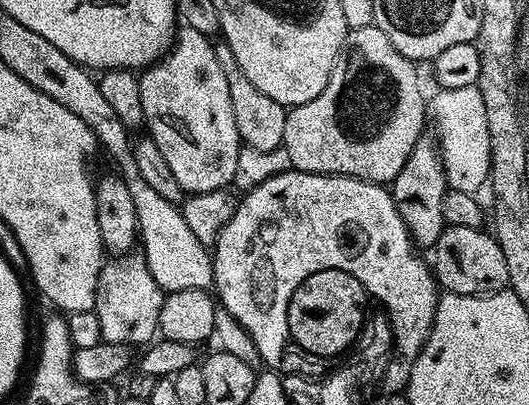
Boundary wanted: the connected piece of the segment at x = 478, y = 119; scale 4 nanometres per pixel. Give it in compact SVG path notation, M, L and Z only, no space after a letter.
M474 85L463 89L441 89L438 95L428 100L427 111L431 123L437 126L435 138L441 148L441 160L445 170L445 181L450 191L476 196L478 190L489 181L491 161L491 137L487 131L487 105Z

